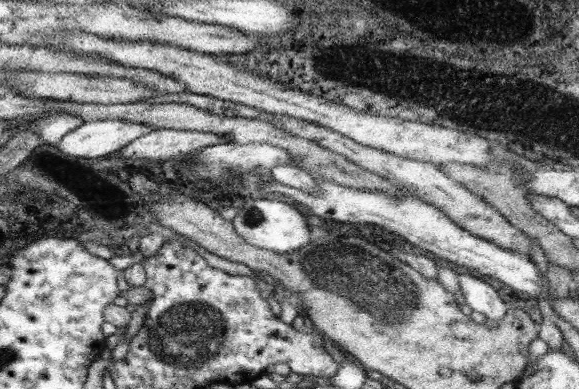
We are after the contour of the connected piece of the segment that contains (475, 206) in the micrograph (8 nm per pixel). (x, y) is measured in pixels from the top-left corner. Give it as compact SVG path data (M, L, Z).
M273 113L273 115L276 119L271 121L271 125L273 125L275 129L287 131L287 133L291 133L291 135L295 135L295 137L303 137L303 139L315 141L315 143L319 143L321 148L338 153L367 171L373 172L381 177L394 179L394 181L398 181L399 183L404 183L404 185L408 185L408 187L414 191L414 195L419 199L441 210L442 213L447 215L447 218L449 218L451 222L457 223L457 225L461 226L463 229L477 234L485 241L492 241L501 249L510 249L515 253L524 253L524 255L531 256L531 240L529 240L530 237L528 235L525 235L520 229L517 229L509 223L509 221L507 221L499 211L496 211L489 202L475 195L472 191L469 191L458 181L451 179L434 163L430 161L407 159L387 151L357 144L355 141L349 139L349 137L340 135L323 126L319 126L317 123L295 119L288 115L276 115L276 113Z

